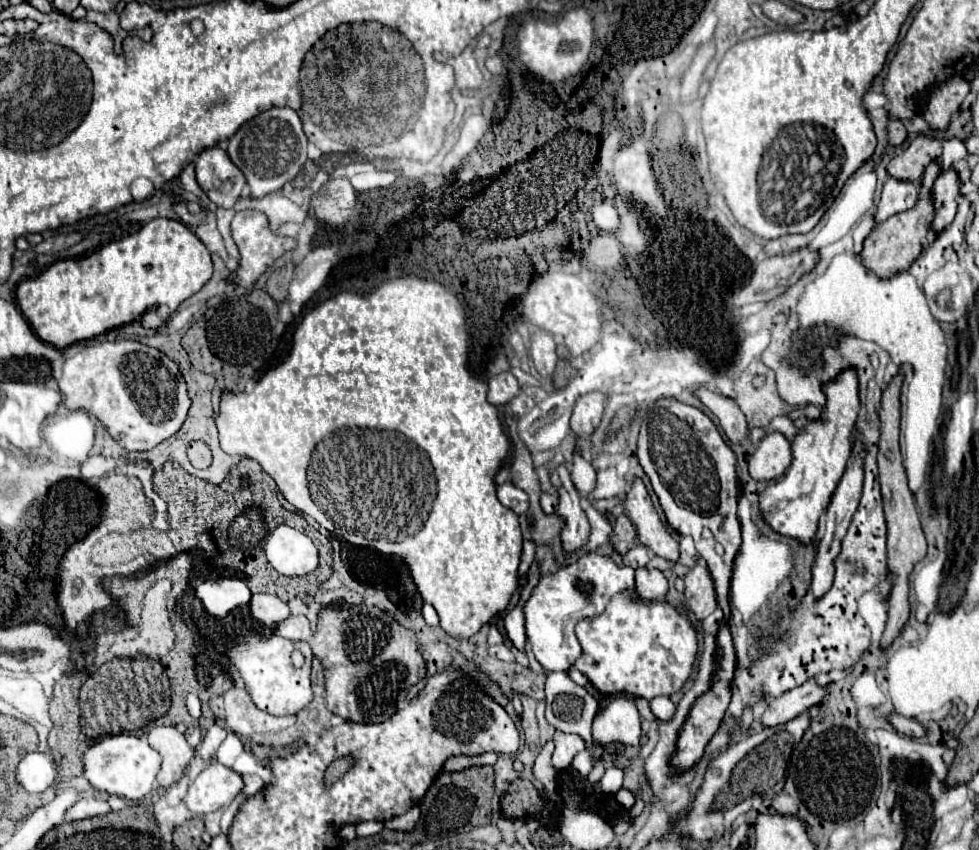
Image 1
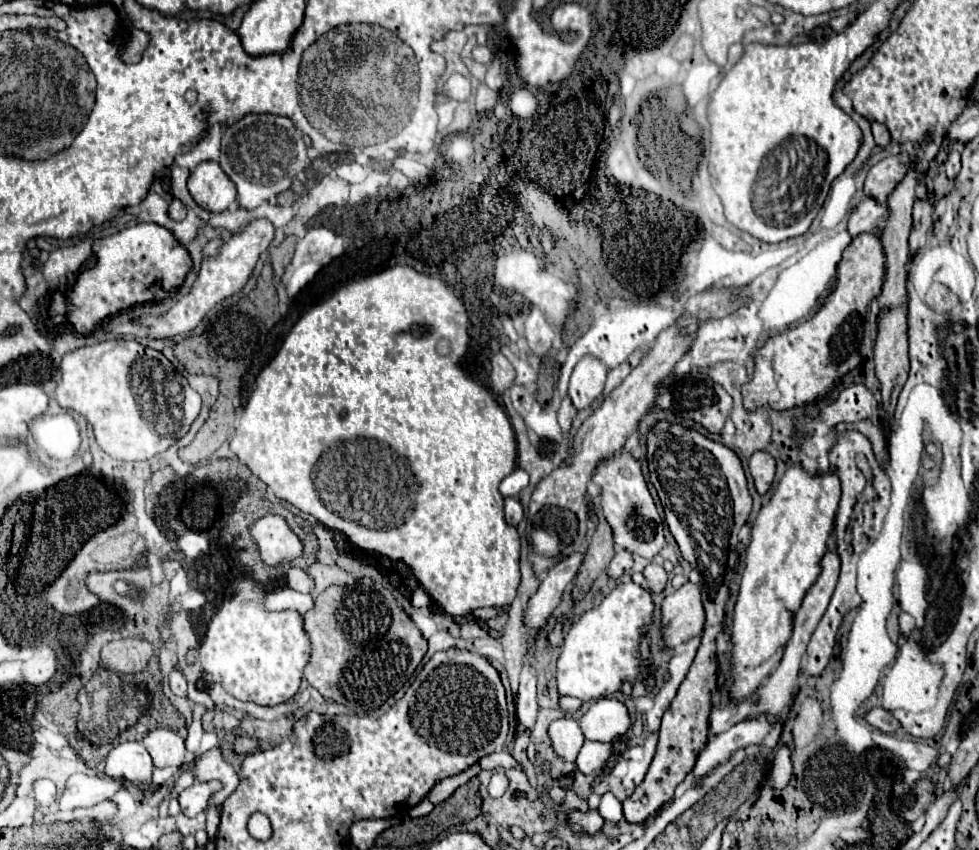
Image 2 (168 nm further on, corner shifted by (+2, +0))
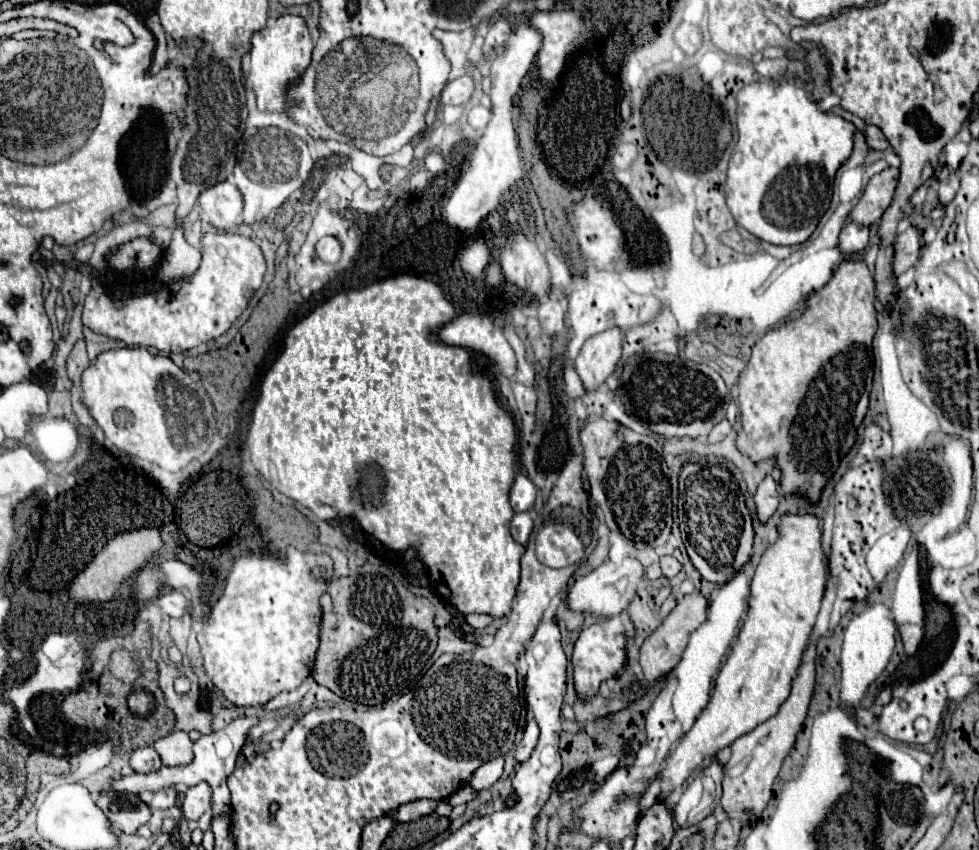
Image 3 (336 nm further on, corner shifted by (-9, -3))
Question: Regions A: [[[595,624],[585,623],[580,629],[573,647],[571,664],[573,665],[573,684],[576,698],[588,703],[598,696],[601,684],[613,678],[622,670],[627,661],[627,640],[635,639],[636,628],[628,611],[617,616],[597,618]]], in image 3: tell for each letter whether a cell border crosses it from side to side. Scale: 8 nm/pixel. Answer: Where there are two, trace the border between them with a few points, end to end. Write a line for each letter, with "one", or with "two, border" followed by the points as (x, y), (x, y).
A: one

